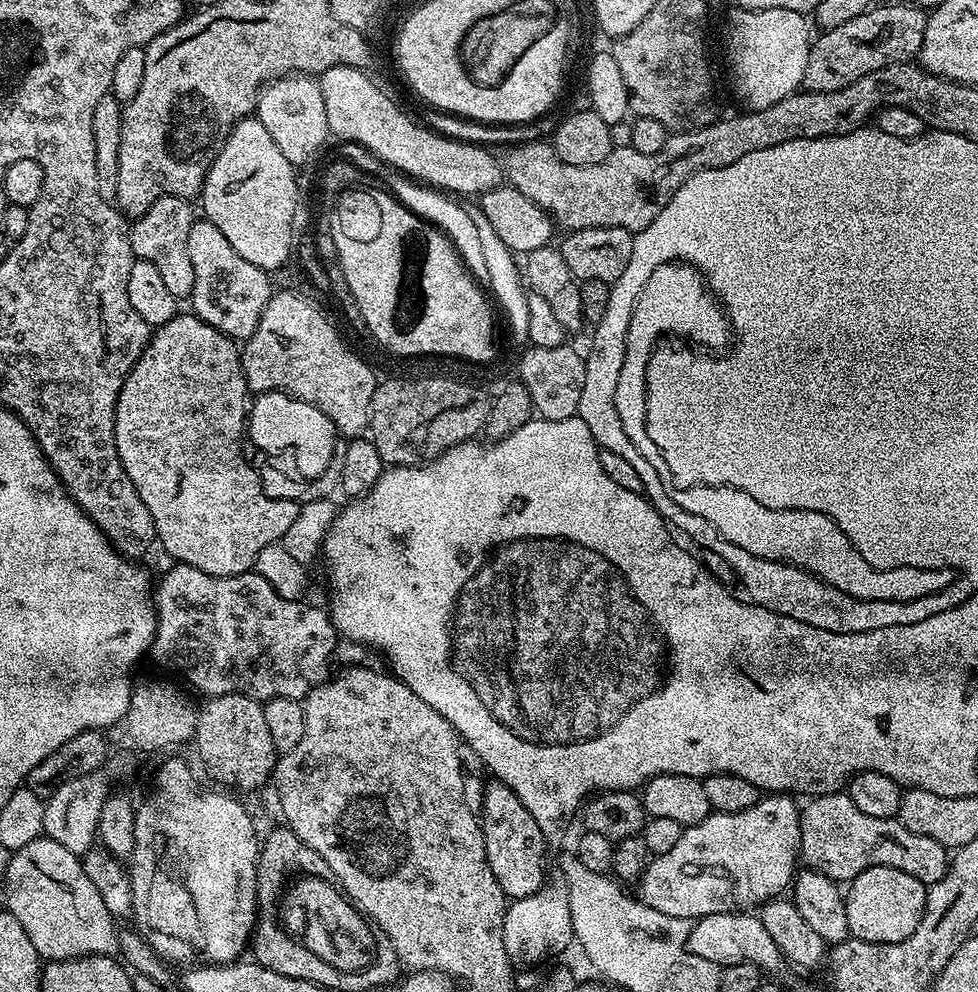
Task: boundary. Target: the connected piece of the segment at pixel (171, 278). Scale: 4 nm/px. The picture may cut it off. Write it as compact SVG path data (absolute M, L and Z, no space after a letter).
M163 196L146 210L146 214L135 217L130 224L128 241L132 247L132 255L138 260L154 262L165 286L170 294L178 298L191 297L194 290L194 265L190 262L188 239L190 226L194 219L193 205L177 196Z

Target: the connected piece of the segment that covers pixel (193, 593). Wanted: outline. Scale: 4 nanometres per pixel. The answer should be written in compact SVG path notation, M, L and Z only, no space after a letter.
M179 562L171 566L173 568L154 588L154 635L150 657L168 672L181 672L183 683L189 689L197 688L204 698L242 694L261 702L274 698L303 701L319 684L330 679L337 655L338 633L332 625L331 615L323 607L304 604L303 599L280 597L255 570L237 576L215 576Z

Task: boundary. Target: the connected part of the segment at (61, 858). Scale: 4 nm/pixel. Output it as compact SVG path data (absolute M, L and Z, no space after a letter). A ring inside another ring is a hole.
M42 835L36 840L22 846L12 854L10 864L2 873L4 880L4 900L6 910L22 922L22 930L26 930L26 938L34 942L34 950L45 961L72 960L75 956L116 956L120 947L120 932L116 928L117 921L106 910L106 902L102 902L102 894L94 882L90 882L90 874L86 874L84 861L77 853L66 850L62 842L54 842Z

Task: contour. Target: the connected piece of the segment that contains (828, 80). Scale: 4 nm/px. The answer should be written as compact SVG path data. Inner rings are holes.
M910 2L873 6L858 14L843 26L821 31L820 37L811 41L806 58L803 87L810 92L833 92L882 70L882 66L902 64L919 57L922 38L926 38L928 12L915 8Z

